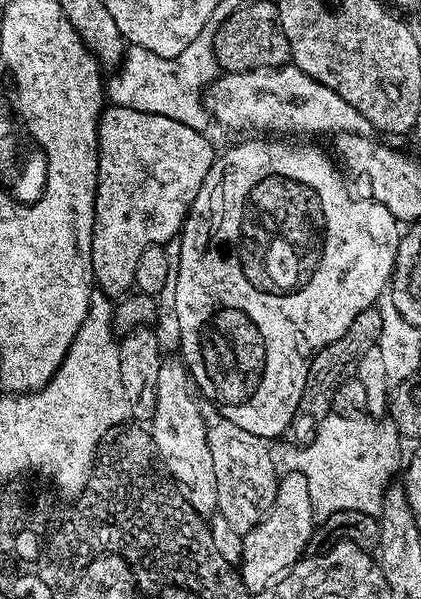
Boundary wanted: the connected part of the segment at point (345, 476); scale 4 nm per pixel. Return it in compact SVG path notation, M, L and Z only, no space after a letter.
M329 413L319 420L312 443L296 451L298 453L290 467L293 471L301 471L306 477L317 520L326 521L339 511L360 511L379 516L384 493L393 482L392 474L402 467L401 432L395 426L387 427L380 422L384 421Z

